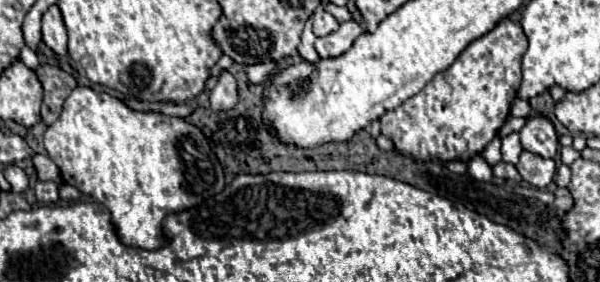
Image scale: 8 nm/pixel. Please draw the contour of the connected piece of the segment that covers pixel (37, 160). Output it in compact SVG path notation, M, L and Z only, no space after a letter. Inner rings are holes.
M36 154L32 158L34 162L34 168L38 172L38 180L52 180L52 182L60 182L60 172L58 172L58 166L48 158L48 156L42 156L42 154Z

